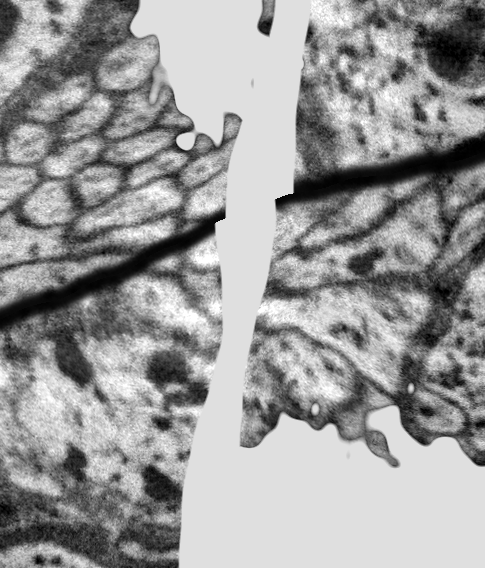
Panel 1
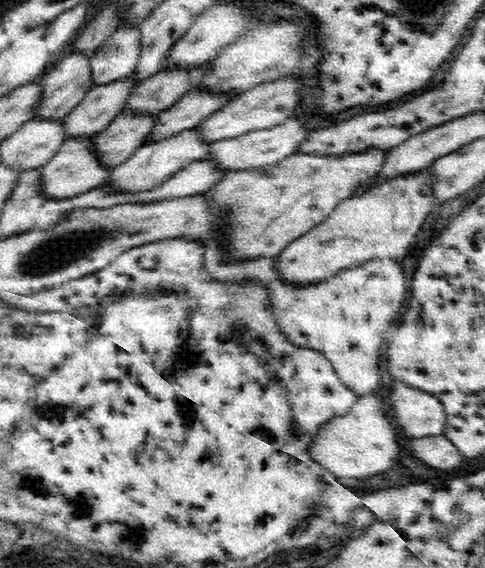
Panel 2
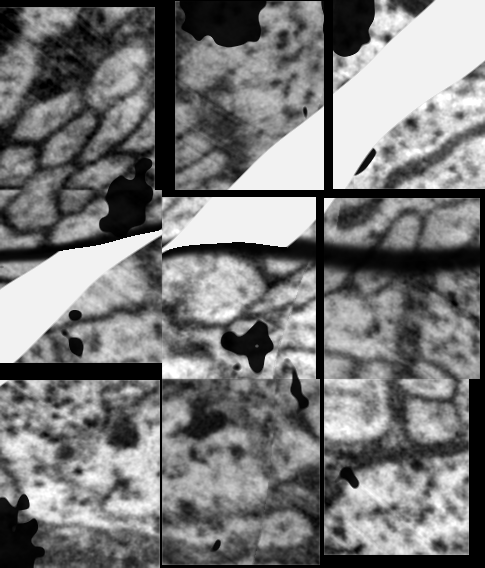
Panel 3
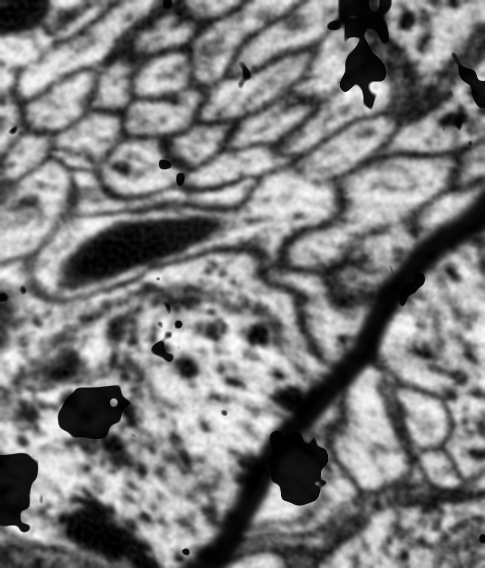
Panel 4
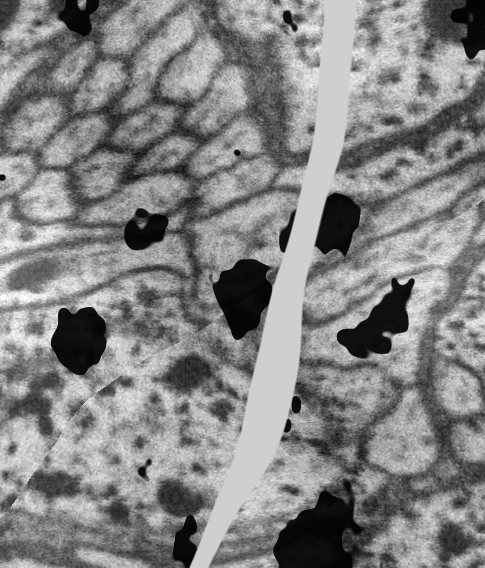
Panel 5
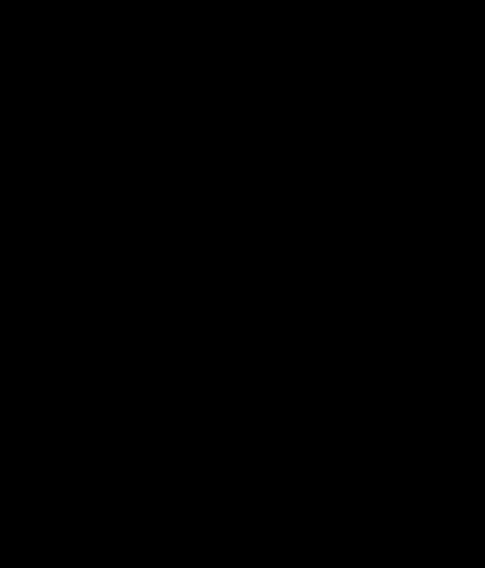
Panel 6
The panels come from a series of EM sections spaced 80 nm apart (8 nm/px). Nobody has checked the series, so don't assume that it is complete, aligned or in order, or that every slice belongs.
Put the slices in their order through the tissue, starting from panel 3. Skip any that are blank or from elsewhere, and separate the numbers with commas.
3, 1, 5, 2, 4

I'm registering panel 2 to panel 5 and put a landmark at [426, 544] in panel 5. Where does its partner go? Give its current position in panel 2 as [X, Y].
[398, 556]

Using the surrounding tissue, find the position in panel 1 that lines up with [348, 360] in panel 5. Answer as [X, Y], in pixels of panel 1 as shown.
[319, 329]

